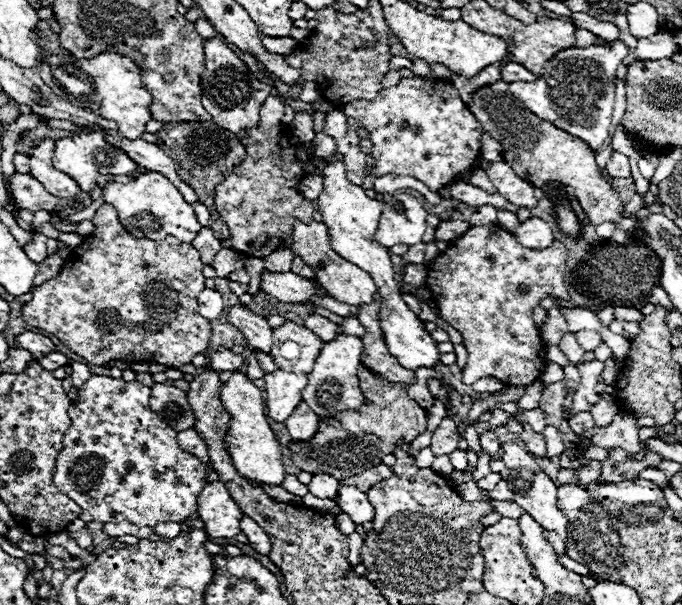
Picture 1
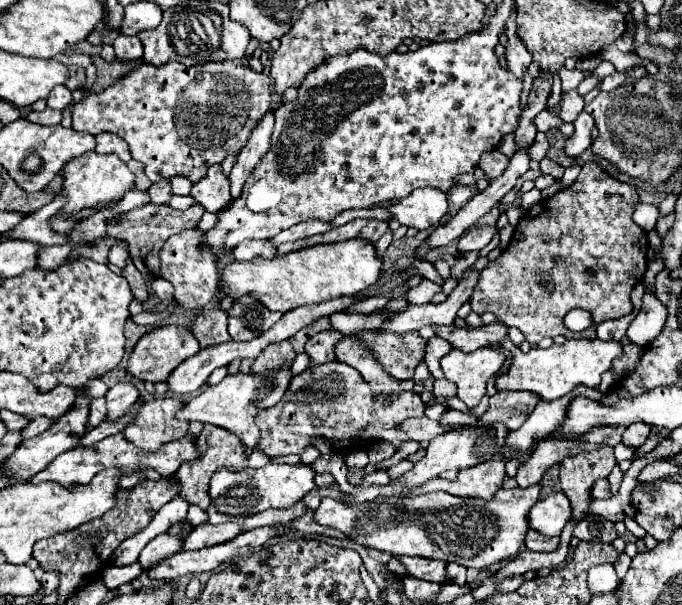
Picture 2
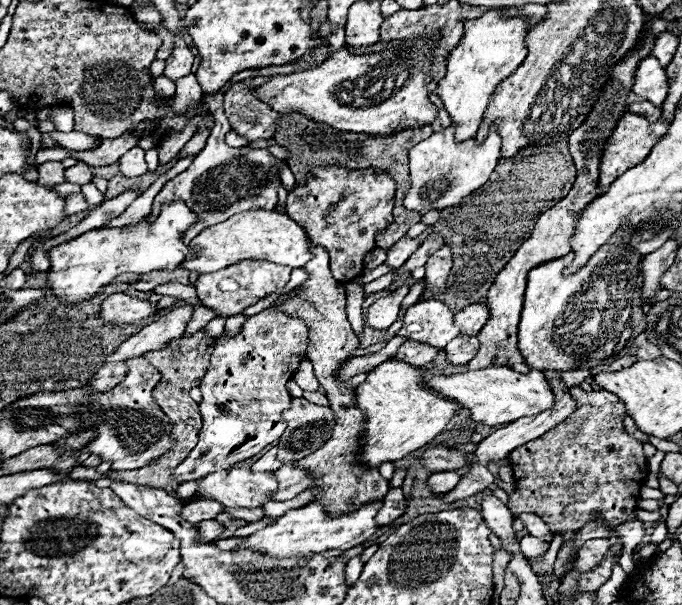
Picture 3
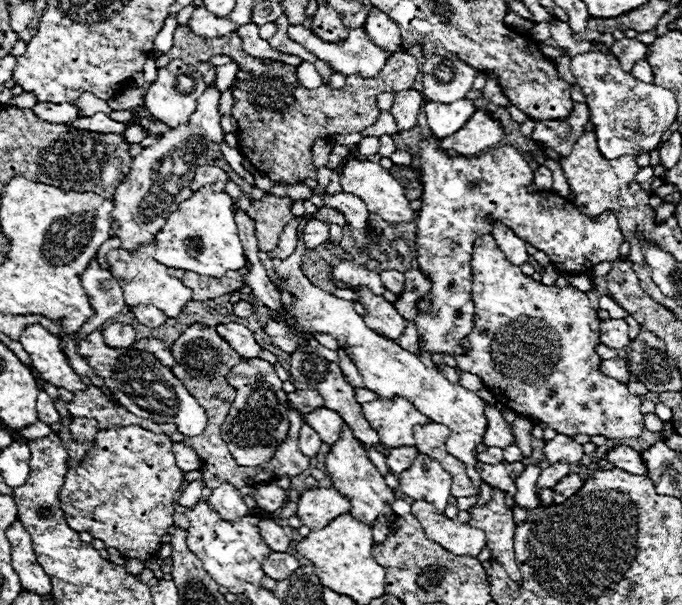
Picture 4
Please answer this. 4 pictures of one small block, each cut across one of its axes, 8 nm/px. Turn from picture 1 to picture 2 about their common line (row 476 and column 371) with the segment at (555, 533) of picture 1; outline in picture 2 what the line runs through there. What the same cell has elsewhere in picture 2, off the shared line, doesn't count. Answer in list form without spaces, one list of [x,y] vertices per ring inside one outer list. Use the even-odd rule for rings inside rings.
[[[532,484],[528,488],[514,488],[514,490],[500,488],[492,500],[468,500],[446,492],[432,492],[432,494],[412,496],[412,498],[384,498],[360,506],[346,506],[334,498],[324,498],[318,510],[314,512],[314,522],[342,532],[348,540],[360,546],[382,550],[392,556],[438,558],[438,560],[456,562],[460,566],[480,570],[480,568],[488,568],[490,564],[508,560],[520,550],[520,546],[524,544],[524,536],[528,532],[526,518],[530,508],[538,502],[540,488],[542,488],[540,484]]]

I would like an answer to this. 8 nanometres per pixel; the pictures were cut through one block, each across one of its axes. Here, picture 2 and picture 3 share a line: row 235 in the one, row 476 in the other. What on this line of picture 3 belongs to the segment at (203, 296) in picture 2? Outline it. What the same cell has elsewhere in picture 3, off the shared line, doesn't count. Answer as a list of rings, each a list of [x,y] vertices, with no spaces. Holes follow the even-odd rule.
[[[266,308],[246,318],[236,336],[216,338],[210,366],[200,382],[204,396],[200,402],[202,430],[196,448],[188,454],[184,464],[176,468],[180,482],[200,480],[210,472],[230,468],[282,436],[286,430],[282,412],[292,400],[286,382],[300,368],[300,362],[308,358],[308,344],[306,322],[276,308]]]

